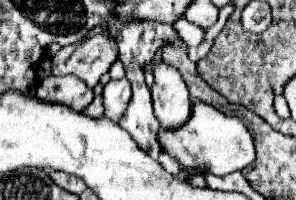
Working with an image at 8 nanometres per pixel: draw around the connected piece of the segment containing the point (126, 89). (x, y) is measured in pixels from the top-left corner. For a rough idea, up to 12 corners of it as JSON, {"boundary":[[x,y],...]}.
{"boundary":[[127,78],[111,80],[103,90],[105,118],[119,122],[131,100]]}

